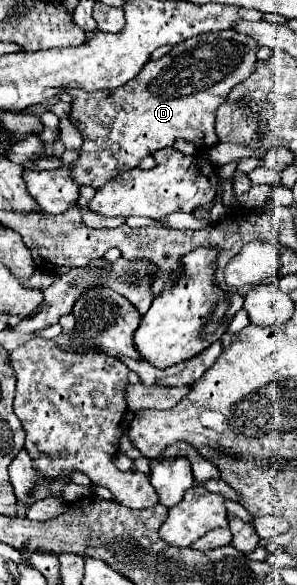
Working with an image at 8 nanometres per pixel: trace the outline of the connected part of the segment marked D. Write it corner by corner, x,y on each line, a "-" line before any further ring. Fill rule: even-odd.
235,29
201,33
181,41
161,59
147,61
137,77
117,89
99,89
93,93
83,89
67,89
67,93
71,93
73,97
69,121
79,129
83,137
79,159
71,163
71,179
79,185
95,185
95,189
99,189
117,173
137,167
143,157
163,147
173,147
173,143
179,139
195,143
203,149
213,147
217,141
213,127
215,109
221,105
221,101
225,101
227,93
237,83
245,81
249,73
255,71
259,47
261,45
253,37
245,37

